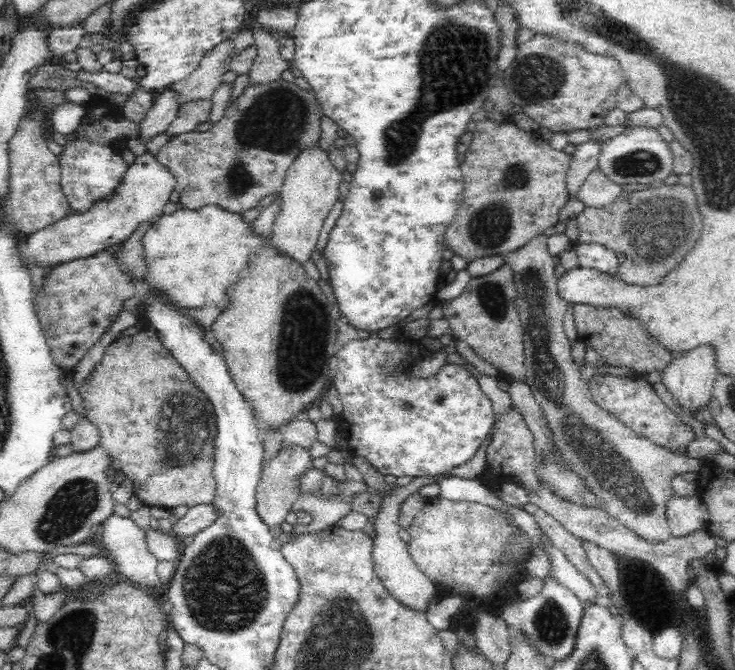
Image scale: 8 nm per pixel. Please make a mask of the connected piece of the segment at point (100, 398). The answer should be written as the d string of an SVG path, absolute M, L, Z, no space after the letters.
M156 330L138 331L133 336L122 338L112 343L107 349L102 361L94 367L94 371L84 380L82 386L78 388L78 393L84 401L85 418L87 418L100 433L99 445L109 454L116 457L122 466L121 470L126 475L126 479L133 482L133 494L137 496L143 504L160 506L173 509L176 506L208 505L213 501L217 482L214 479L214 441L217 435L217 416L210 400L202 393L195 382L192 381L184 368L173 358L173 355L165 344L161 342Z

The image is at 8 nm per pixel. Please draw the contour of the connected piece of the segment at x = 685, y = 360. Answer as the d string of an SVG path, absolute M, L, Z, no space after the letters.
M700 346L689 350L688 353L677 355L670 366L666 366L660 374L662 376L661 382L672 394L680 409L694 414L698 409L706 409L712 400L714 382L719 376L716 371L716 355L714 355L712 348Z

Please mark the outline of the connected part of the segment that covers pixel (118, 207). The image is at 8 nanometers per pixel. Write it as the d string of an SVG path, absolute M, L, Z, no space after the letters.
M146 152L136 157L125 170L113 195L96 201L83 213L68 213L64 218L30 233L20 252L20 258L28 266L32 262L40 268L56 267L70 260L88 258L108 246L123 243L134 233L138 224L152 221L163 214L165 204L175 189L175 180L169 170L162 166L155 155Z

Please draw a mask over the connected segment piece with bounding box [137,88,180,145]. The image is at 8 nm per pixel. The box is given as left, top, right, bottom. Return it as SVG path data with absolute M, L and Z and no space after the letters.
M170 88L164 89L164 92L154 100L144 120L140 122L140 134L137 137L139 142L145 145L154 136L167 132L171 122L178 114L179 106L177 94Z

